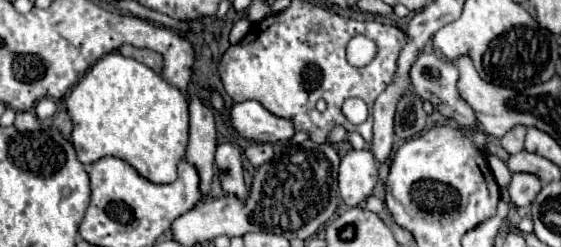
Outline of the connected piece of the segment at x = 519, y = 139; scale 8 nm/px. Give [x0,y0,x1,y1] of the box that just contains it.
[500,127,526,155]

